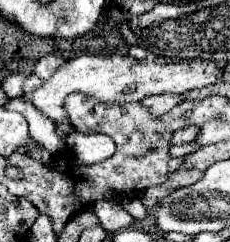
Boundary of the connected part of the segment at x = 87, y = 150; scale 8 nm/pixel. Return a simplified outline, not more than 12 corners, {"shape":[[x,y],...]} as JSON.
{"shape":[[67,136],[83,164],[107,160],[115,152],[109,136]]}

